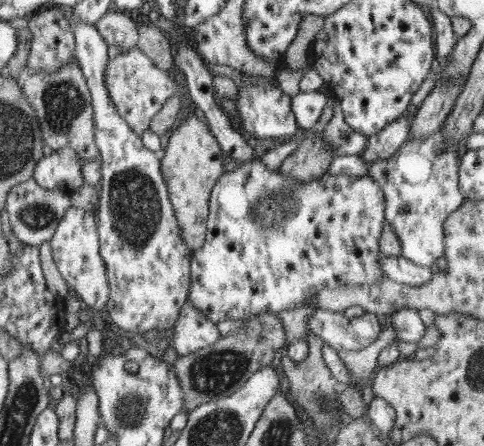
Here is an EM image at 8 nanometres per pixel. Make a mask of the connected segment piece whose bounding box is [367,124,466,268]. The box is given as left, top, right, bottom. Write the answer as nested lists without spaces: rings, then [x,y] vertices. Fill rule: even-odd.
[[[444,124],[432,135],[424,139],[406,141],[398,150],[386,159],[376,159],[368,168],[368,177],[374,179],[386,198],[386,219],[390,222],[394,234],[400,240],[400,257],[407,258],[418,266],[430,268],[438,258],[446,256],[446,222],[448,216],[456,212],[466,201],[459,183],[460,144],[448,145],[442,153],[436,153],[440,144],[444,144]]]

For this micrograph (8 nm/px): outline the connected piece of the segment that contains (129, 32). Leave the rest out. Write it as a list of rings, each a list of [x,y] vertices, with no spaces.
[[[112,8],[96,22],[95,27],[107,41],[107,47],[118,46],[120,53],[138,45],[138,29],[131,14]]]

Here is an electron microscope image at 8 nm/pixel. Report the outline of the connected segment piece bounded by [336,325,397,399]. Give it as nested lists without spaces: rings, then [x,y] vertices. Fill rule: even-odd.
[[[391,325],[382,331],[370,346],[366,346],[362,350],[336,350],[338,351],[338,357],[342,359],[342,363],[349,370],[354,383],[368,399],[371,399],[370,387],[378,370],[378,355],[384,347],[394,341],[394,338],[397,338],[396,331]]]

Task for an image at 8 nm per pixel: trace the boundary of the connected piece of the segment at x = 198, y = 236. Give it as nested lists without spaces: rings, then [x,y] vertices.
[[[190,114],[173,129],[165,150],[167,154],[162,157],[162,172],[171,204],[175,208],[182,237],[192,251],[200,249],[207,240],[208,198],[211,198],[210,192],[213,192],[215,183],[223,176],[219,141],[210,131],[204,122],[196,118],[196,114]]]

